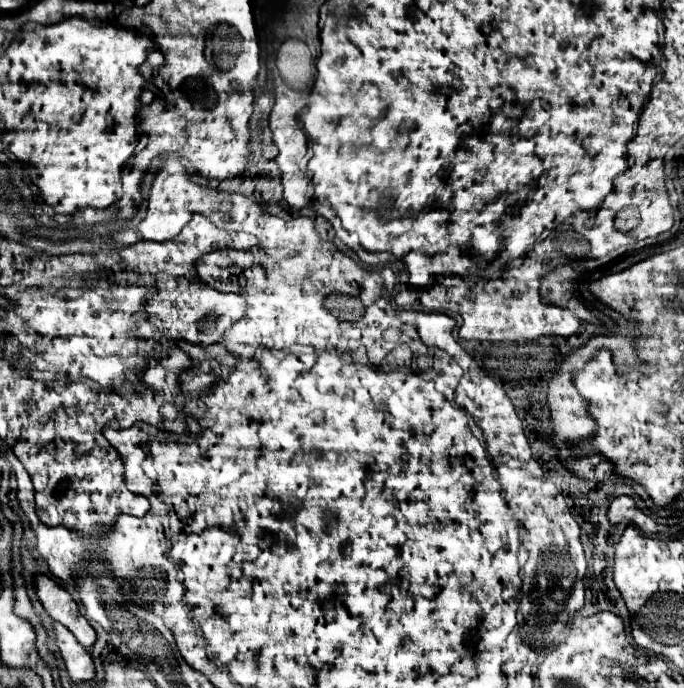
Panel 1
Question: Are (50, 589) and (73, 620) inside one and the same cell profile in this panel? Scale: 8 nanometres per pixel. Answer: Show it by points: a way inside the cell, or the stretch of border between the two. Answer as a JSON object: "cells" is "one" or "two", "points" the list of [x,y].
{"cells":"one","points":[[58,608]]}

